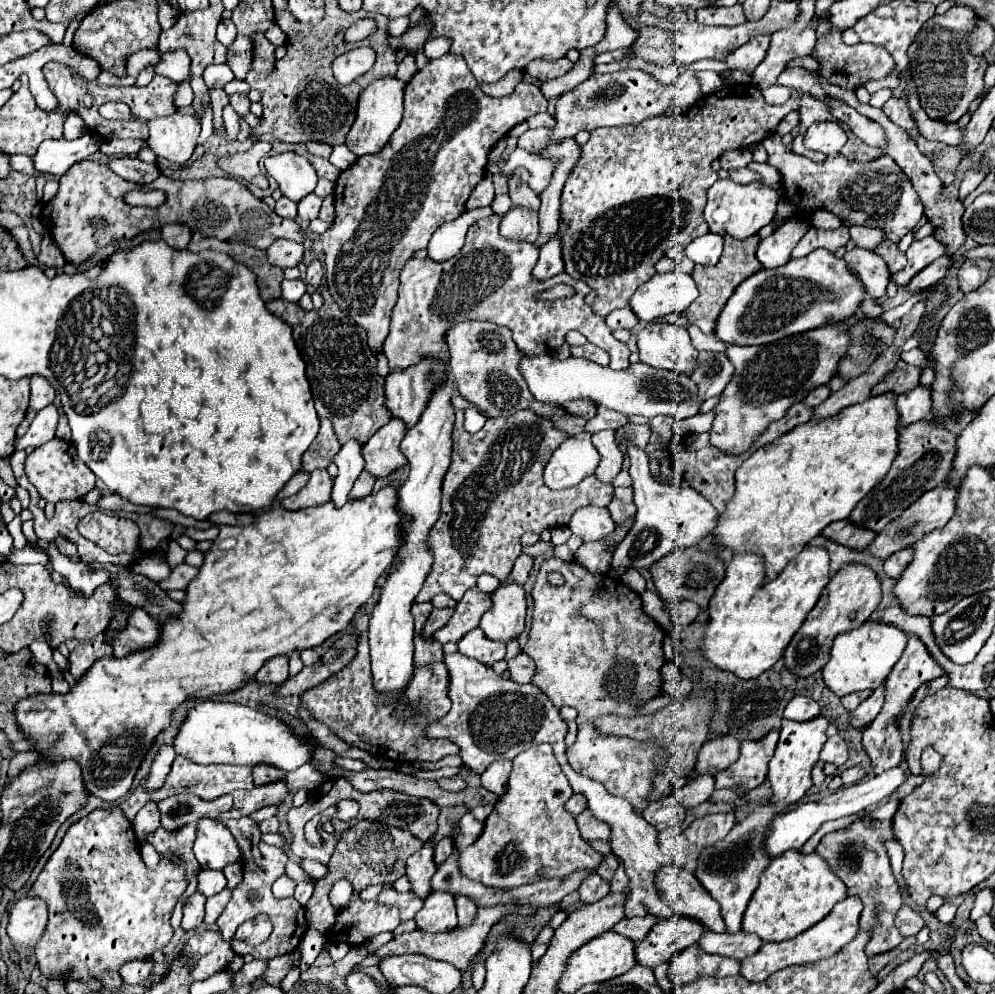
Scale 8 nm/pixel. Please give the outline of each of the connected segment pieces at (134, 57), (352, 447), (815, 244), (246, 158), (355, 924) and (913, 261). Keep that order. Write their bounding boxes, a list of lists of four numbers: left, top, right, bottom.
[[128,50,160,78],[332,440,364,506],[792,228,850,258],[218,142,270,188],[330,892,400,946],[892,236,946,286]]

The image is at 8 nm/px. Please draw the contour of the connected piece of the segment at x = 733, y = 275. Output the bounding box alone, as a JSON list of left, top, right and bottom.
[684,234,762,336]

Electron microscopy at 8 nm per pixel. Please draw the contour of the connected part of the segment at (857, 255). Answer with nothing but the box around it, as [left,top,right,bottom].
[844,248,890,298]

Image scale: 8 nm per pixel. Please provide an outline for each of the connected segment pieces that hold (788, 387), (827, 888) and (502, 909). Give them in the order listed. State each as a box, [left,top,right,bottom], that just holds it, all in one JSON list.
[[710,316,858,454],[742,850,846,942],[376,906,534,970]]

